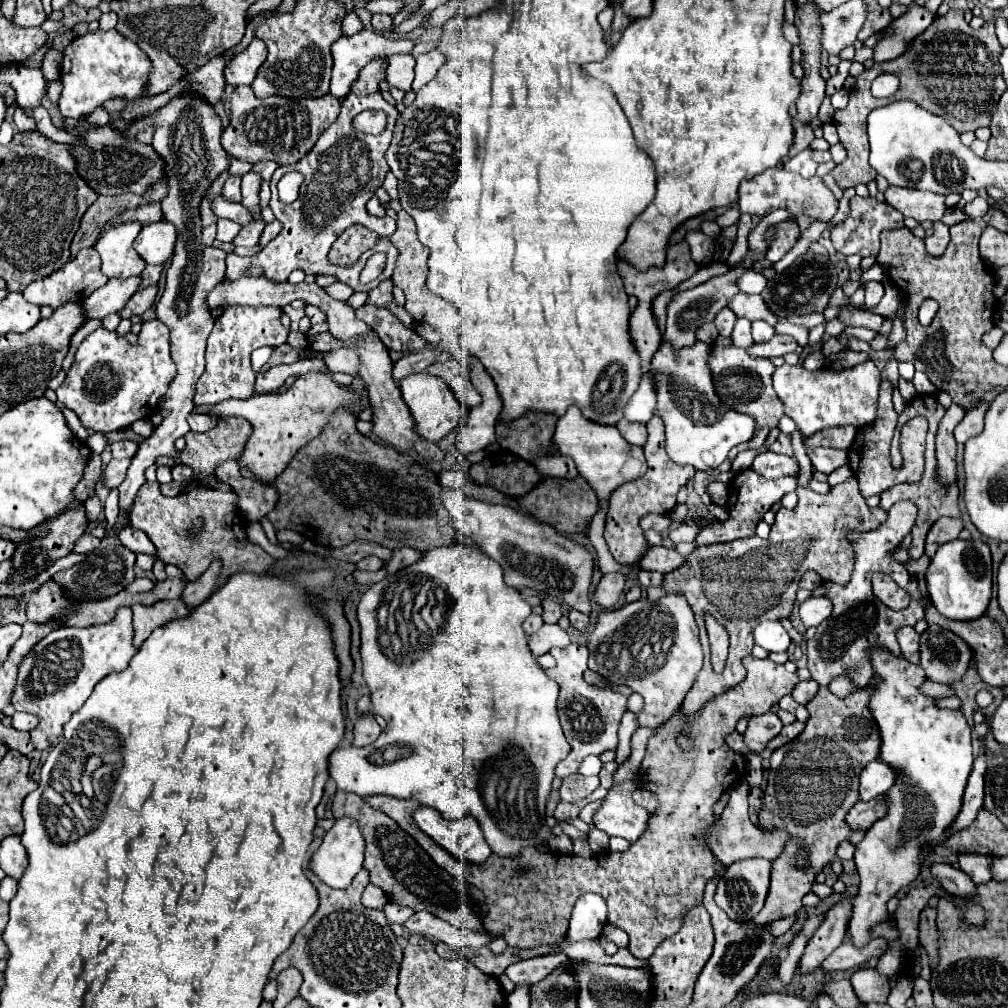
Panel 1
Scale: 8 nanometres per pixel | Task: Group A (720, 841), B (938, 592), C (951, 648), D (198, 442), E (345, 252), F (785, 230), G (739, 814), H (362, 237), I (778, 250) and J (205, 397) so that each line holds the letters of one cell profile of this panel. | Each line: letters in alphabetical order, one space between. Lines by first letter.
A G
B
C
D
E H
F I
J

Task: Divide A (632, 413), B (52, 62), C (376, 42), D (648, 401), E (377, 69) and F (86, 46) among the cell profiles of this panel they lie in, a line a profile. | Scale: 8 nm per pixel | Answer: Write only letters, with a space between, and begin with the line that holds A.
A D
B
C
E
F

